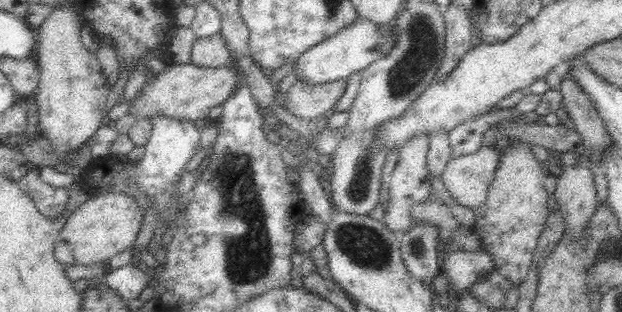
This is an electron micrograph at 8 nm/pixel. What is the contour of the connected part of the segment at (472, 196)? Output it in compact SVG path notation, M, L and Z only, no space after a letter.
M483 144L472 154L448 160L440 178L458 204L475 209L486 200L500 160L499 146Z

